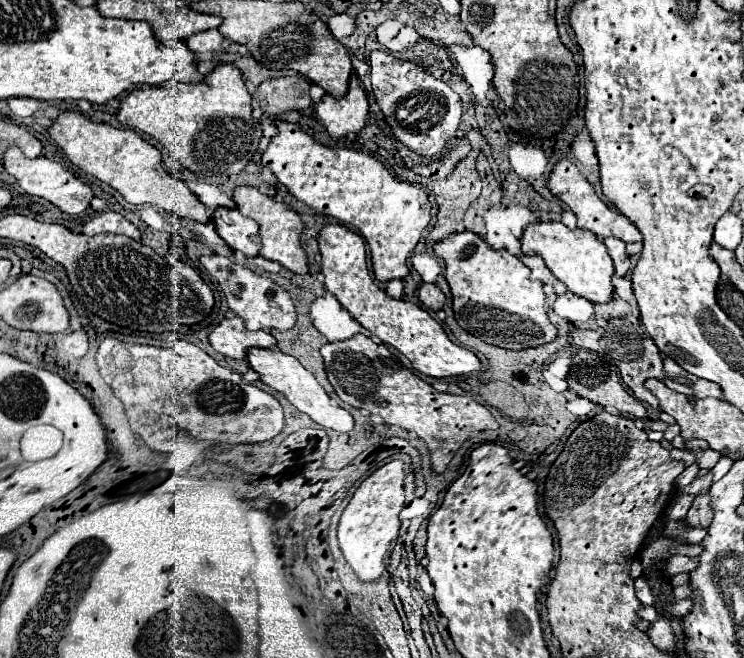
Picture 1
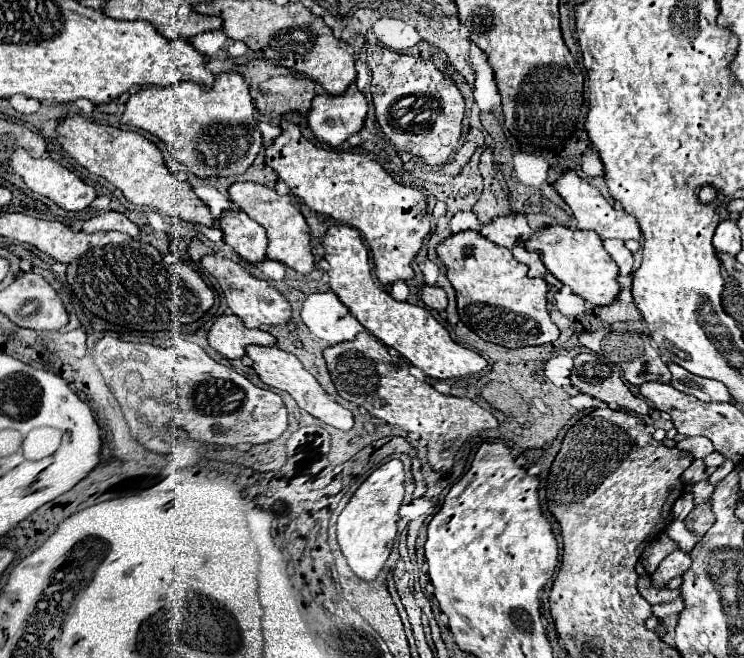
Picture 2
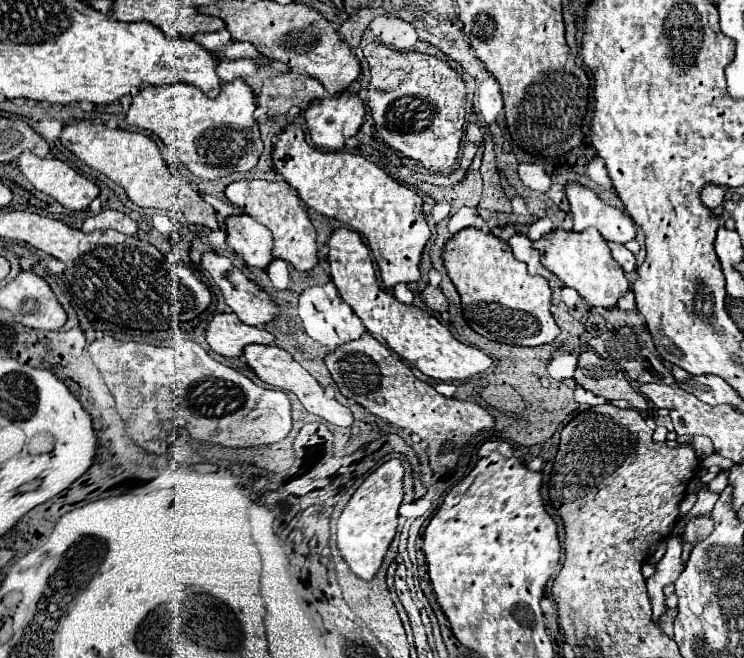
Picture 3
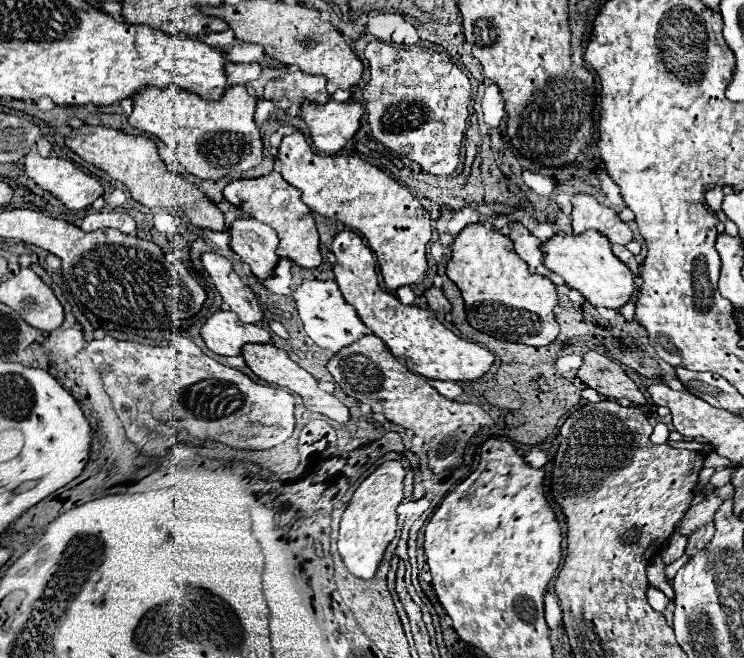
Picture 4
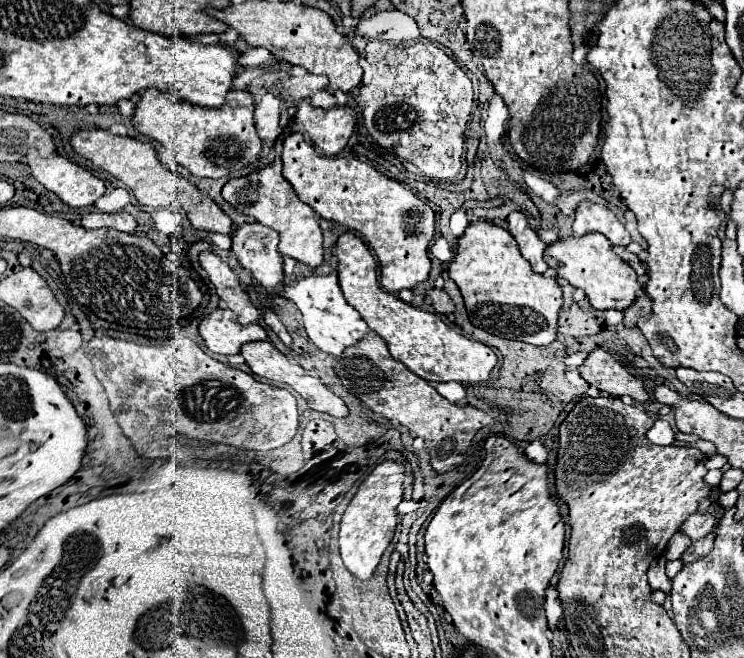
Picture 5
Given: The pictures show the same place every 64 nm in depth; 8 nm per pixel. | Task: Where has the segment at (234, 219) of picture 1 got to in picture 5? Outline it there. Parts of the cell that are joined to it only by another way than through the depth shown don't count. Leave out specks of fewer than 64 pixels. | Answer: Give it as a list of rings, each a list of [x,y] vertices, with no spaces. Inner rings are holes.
[[[258,222],[238,226],[232,234],[232,252],[268,294],[282,294],[284,262],[272,228]]]

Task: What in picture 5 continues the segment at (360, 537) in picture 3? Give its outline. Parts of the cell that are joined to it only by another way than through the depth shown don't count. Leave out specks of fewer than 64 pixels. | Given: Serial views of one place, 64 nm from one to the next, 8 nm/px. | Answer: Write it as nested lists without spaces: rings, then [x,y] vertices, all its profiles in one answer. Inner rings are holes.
[[[382,462],[378,464],[372,474],[360,484],[358,492],[354,494],[352,502],[348,504],[342,522],[340,522],[340,554],[346,568],[360,580],[368,580],[386,546],[390,544],[396,528],[396,506],[402,502],[402,480],[404,480],[404,466],[398,462]]]

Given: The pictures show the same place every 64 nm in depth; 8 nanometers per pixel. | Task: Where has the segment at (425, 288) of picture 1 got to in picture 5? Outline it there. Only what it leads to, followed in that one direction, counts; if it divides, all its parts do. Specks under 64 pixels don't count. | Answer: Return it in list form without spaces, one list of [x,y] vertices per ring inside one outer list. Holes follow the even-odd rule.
[[[434,288],[434,290],[428,292],[428,296],[430,296],[432,306],[434,306],[434,310],[436,310],[438,314],[448,316],[448,314],[454,312],[454,302],[452,302],[452,298],[446,294],[446,290],[438,290],[438,288]]]

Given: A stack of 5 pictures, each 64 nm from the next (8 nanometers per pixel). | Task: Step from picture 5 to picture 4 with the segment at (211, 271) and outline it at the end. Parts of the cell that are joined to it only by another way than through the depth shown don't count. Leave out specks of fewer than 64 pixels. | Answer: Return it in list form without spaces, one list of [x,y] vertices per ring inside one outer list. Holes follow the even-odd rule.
[[[204,252],[202,264],[204,264],[206,272],[210,274],[222,300],[230,306],[232,312],[238,314],[238,318],[244,324],[256,324],[262,320],[262,308],[258,304],[256,294],[234,272],[228,258],[218,256],[214,252]]]

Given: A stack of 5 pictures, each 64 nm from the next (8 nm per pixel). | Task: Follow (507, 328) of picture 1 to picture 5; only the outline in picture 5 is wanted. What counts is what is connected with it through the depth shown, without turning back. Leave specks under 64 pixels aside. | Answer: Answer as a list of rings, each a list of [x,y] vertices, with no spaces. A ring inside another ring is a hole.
[[[486,220],[470,224],[458,240],[458,252],[450,264],[450,278],[458,284],[474,326],[500,338],[534,346],[546,346],[556,338],[562,288],[556,278],[532,272],[532,266],[520,254],[516,240],[506,228]]]

